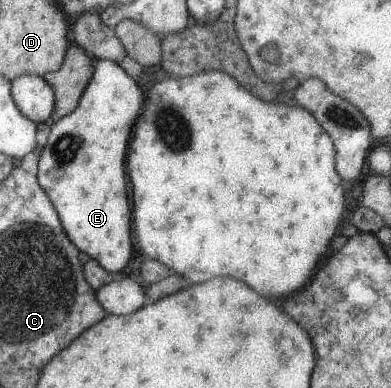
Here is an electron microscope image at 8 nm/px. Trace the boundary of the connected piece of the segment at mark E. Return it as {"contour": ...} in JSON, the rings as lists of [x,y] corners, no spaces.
{"contour":[[[92,58],[93,72],[85,85],[77,106],[63,118],[56,120],[41,149],[36,174],[39,186],[49,197],[67,238],[79,252],[95,259],[110,273],[121,270],[131,256],[131,230],[129,230],[129,200],[125,184],[125,158],[129,136],[137,114],[143,106],[143,92],[135,80],[118,64],[105,59]]]}

